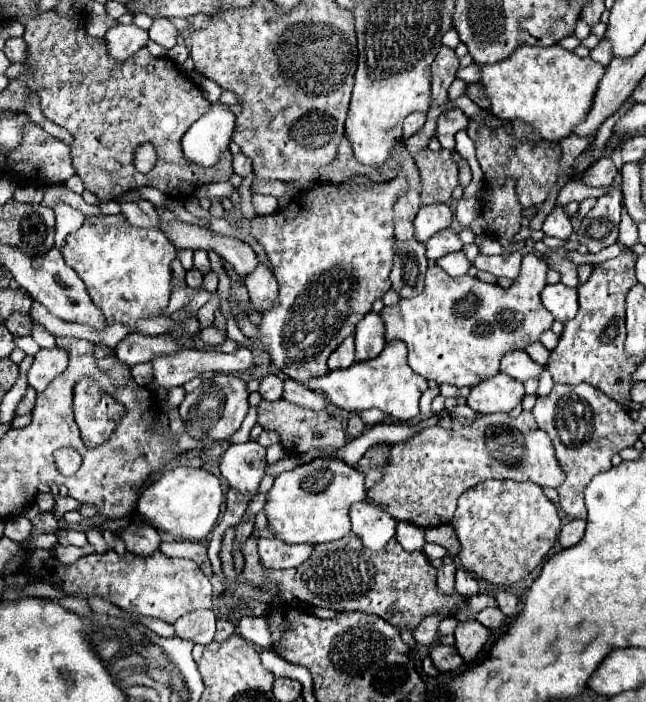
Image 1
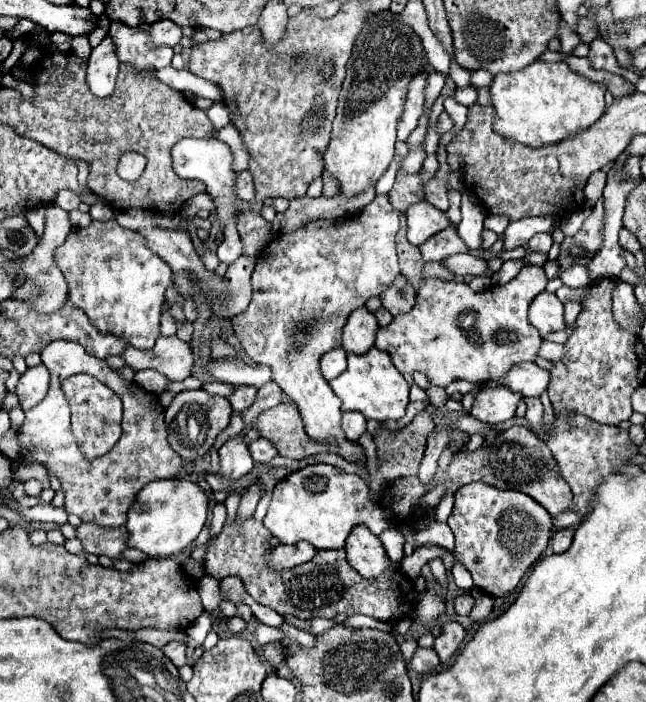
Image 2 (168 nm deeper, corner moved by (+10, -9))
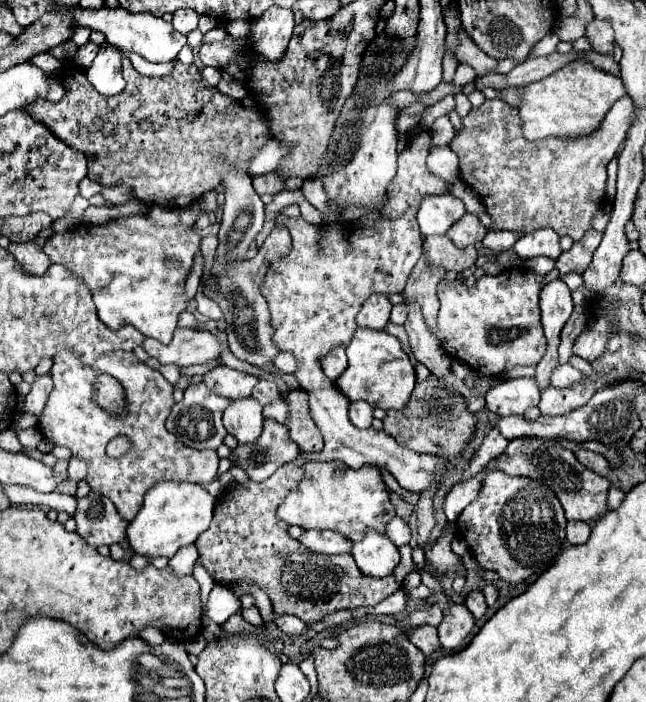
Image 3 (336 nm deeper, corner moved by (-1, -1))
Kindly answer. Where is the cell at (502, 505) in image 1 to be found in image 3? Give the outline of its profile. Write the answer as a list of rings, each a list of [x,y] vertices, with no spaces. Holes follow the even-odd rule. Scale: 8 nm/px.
[[[491,471],[477,499],[459,515],[457,535],[467,541],[479,567],[495,571],[507,583],[519,583],[553,563],[565,541],[565,523],[559,499],[543,483]]]

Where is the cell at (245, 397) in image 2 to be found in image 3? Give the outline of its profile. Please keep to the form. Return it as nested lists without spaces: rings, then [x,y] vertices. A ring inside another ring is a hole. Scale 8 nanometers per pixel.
[[[221,365],[221,367],[215,367],[211,373],[207,373],[203,381],[207,383],[207,387],[211,387],[211,391],[215,391],[221,397],[245,399],[251,395],[259,379]]]

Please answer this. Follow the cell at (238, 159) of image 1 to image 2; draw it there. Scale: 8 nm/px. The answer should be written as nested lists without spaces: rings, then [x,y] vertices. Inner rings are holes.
[[[242,171],[236,175],[236,193],[242,201],[252,201],[256,191],[254,191],[254,181],[250,171]]]

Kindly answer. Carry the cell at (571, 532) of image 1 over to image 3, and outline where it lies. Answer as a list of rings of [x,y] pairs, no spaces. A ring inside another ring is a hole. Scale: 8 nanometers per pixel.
[[[567,521],[567,541],[571,545],[581,545],[589,539],[591,527],[585,521]]]

